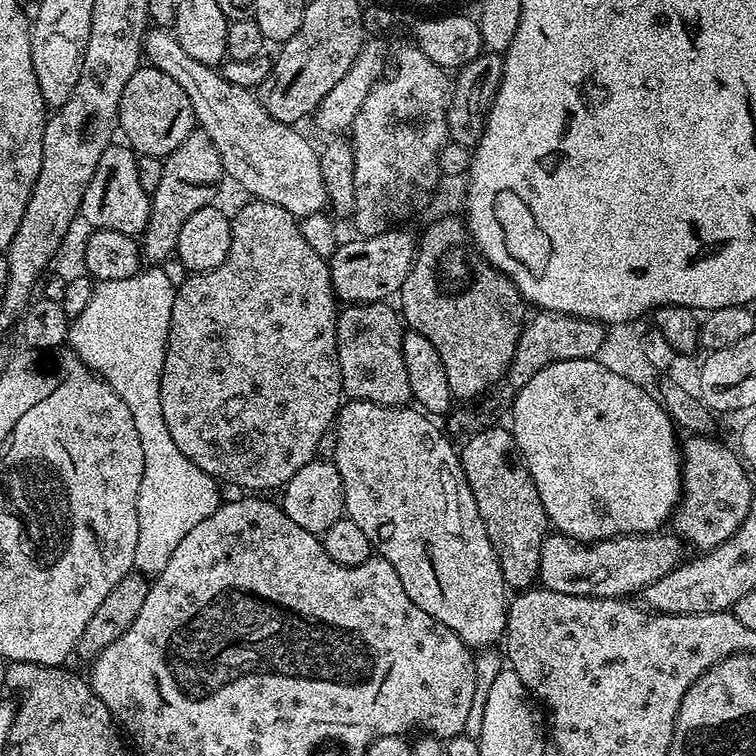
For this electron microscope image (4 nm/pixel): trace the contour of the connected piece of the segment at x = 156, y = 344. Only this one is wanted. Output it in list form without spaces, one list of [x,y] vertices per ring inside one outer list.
[[[141,271],[139,276],[131,280],[102,280],[93,287],[90,302],[86,302],[86,310],[78,314],[68,326],[67,347],[75,352],[85,366],[96,375],[108,381],[109,386],[118,393],[122,402],[130,406],[130,414],[134,418],[134,426],[138,426],[138,434],[142,442],[142,458],[144,459],[144,477],[138,490],[138,546],[134,546],[133,569],[141,574],[158,574],[170,562],[170,554],[178,550],[178,542],[202,522],[202,518],[210,518],[214,510],[220,507],[222,497],[216,487],[215,476],[208,476],[182,450],[178,450],[174,438],[170,438],[170,430],[166,430],[166,418],[162,418],[162,366],[166,358],[168,331],[170,330],[170,314],[174,306],[176,288],[174,280],[164,272]]]

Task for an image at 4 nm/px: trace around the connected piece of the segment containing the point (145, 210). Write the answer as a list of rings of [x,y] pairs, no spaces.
[[[119,143],[109,144],[108,149],[102,154],[102,158],[98,158],[98,166],[86,186],[86,194],[80,203],[79,215],[89,224],[89,229],[118,230],[118,234],[136,238],[148,226],[148,219],[152,213],[152,202],[150,194],[146,190],[142,190],[142,185],[138,183],[137,153],[123,143],[120,143],[121,145]]]

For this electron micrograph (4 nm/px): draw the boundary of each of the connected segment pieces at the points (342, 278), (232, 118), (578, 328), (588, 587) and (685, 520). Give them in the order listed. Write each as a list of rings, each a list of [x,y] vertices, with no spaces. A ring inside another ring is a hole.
[[[389,230],[361,239],[361,244],[344,244],[331,256],[328,269],[332,275],[332,291],[340,302],[384,302],[388,295],[399,293],[406,274],[416,259],[418,240],[401,230]]]
[[[152,26],[145,31],[142,56],[151,67],[170,74],[186,90],[197,125],[218,146],[225,173],[233,176],[249,197],[274,202],[297,218],[324,212],[329,207],[317,149],[312,149],[311,142],[293,125],[270,118],[253,89],[234,86],[215,67],[190,58],[167,28]]]
[[[561,312],[535,313],[532,321],[523,325],[520,337],[516,340],[516,349],[512,362],[508,365],[507,379],[512,379],[516,386],[525,384],[531,376],[538,374],[540,368],[554,360],[591,360],[598,354],[606,328],[598,320],[584,320],[581,316],[564,316]]]
[[[549,534],[544,537],[544,545],[542,546],[542,554],[540,555],[540,574],[538,577],[539,583],[545,588],[549,588],[551,592],[558,594],[574,594],[575,596],[597,596],[598,598],[610,598],[615,600],[617,598],[628,598],[633,594],[631,592],[639,593],[647,586],[652,584],[658,578],[662,578],[666,574],[670,574],[678,567],[678,559],[676,560],[676,544],[678,540],[675,535],[669,534],[649,534],[646,536],[613,536],[611,540],[597,540],[595,542],[577,542],[571,540],[569,536],[561,536],[559,534]]]
[[[692,434],[687,439],[682,444],[682,499],[670,517],[670,524],[676,527],[675,535],[683,543],[685,540],[706,553],[718,548],[740,529],[754,503],[754,496],[749,473],[733,449],[732,453],[712,436]]]

